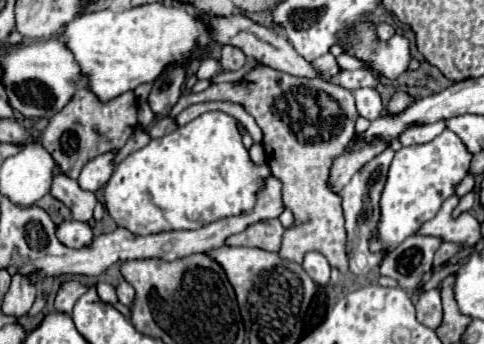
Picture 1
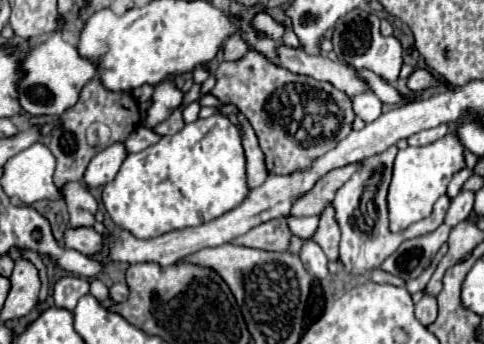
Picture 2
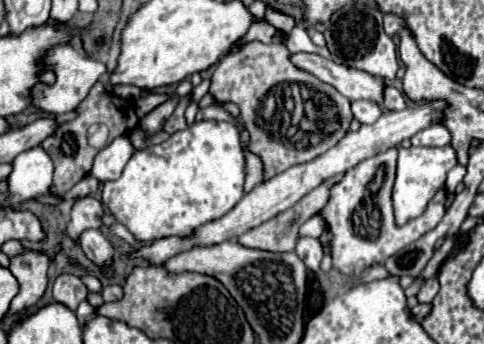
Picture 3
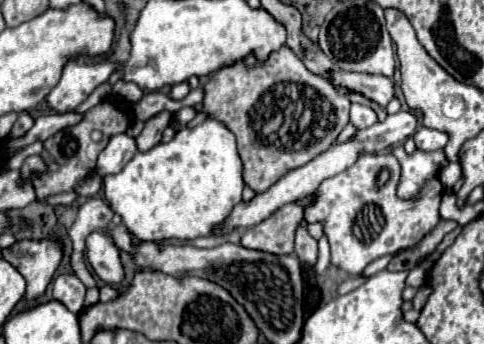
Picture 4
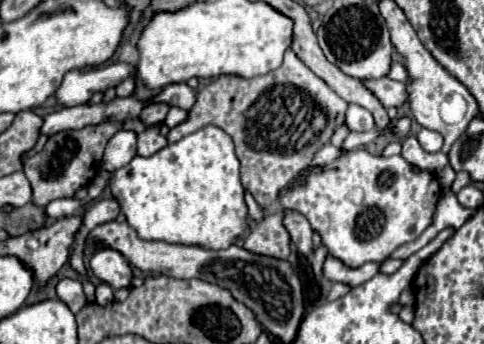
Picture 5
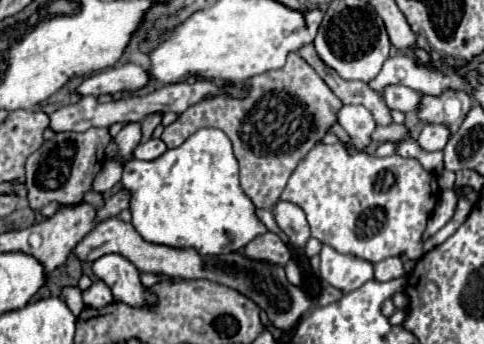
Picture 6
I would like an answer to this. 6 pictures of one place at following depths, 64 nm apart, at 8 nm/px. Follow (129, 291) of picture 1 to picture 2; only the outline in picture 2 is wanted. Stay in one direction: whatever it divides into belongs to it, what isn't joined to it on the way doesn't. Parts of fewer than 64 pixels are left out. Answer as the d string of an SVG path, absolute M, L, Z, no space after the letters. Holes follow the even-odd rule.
M112 284L108 288L108 292L110 292L110 300L114 300L114 302L124 302L128 298L128 286L126 284Z

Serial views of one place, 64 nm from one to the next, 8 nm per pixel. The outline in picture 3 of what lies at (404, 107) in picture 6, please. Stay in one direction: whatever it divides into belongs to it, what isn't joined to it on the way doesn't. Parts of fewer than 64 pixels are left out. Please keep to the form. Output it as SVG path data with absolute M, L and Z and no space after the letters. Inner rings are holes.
M292 54L292 62L298 68L304 68L306 72L314 74L322 82L334 86L348 100L372 100L380 106L384 102L386 82L378 76L336 64L318 54Z

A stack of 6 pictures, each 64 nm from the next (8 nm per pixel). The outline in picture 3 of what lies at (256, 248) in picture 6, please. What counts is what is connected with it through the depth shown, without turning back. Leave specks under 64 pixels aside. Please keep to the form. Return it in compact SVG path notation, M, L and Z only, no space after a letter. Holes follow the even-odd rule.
M342 174L326 180L310 194L306 194L300 202L296 202L292 208L280 212L280 216L274 216L272 220L244 232L244 236L240 236L238 242L246 248L258 248L268 252L292 252L298 240L300 226L326 204L330 186L340 178Z

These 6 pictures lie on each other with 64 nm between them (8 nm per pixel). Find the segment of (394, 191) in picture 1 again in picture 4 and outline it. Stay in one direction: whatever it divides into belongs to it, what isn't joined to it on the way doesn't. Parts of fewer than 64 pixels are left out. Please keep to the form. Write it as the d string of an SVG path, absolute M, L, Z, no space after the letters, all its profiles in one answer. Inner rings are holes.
M396 146L392 148L392 154L402 164L402 184L398 186L400 198L416 198L420 192L420 186L426 180L436 178L440 168L448 164L442 150L436 150L436 152L416 150L414 154L406 154L402 146Z

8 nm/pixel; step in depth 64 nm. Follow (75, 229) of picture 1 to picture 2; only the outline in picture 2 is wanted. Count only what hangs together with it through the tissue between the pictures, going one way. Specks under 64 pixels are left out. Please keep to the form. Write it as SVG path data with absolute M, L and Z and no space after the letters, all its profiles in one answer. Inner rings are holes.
M68 228L64 234L64 244L68 248L84 252L86 256L96 256L96 252L100 252L100 240L104 238L94 228Z

